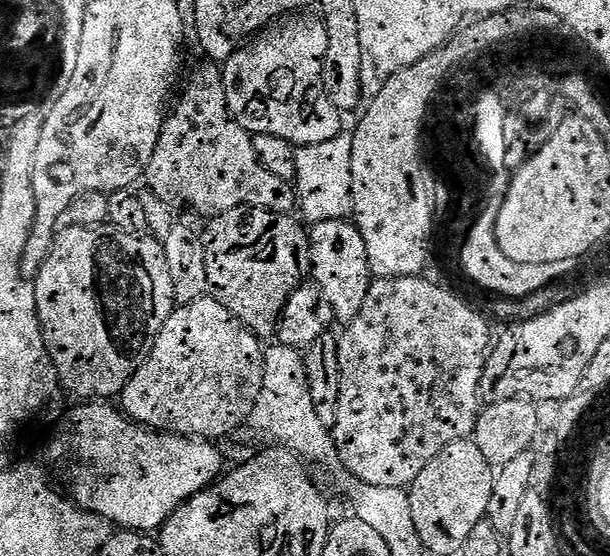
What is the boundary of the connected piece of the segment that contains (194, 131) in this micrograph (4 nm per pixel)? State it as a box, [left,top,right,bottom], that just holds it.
[143,62,298,218]

